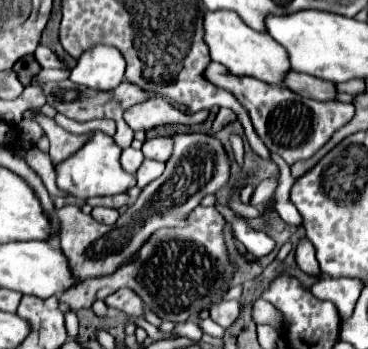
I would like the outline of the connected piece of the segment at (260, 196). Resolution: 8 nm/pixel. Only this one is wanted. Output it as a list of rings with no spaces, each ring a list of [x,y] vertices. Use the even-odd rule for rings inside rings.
[[[279,176],[263,180],[254,190],[249,204],[261,205],[271,199],[278,185]]]

